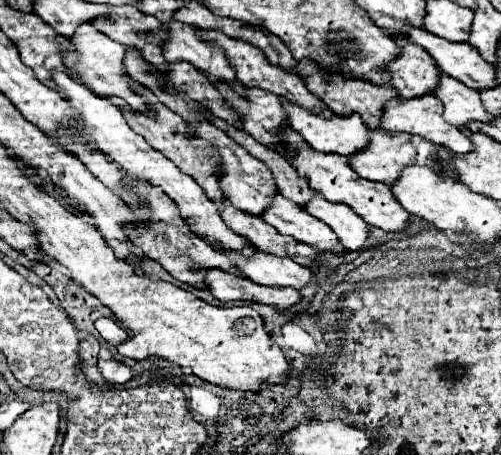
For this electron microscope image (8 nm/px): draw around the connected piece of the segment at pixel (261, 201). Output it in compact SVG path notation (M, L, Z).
M200 121L198 127L192 127L192 133L202 137L202 139L208 139L222 155L222 167L224 167L224 173L222 173L222 179L220 179L220 185L222 185L222 191L226 195L226 199L230 199L230 203L238 209L238 211L248 211L248 215L256 215L256 217L262 217L262 211L266 205L270 205L270 199L278 193L278 187L274 187L274 177L272 177L272 171L258 159L254 159L242 145L234 143L224 131L220 131L218 127L210 125L208 121Z

